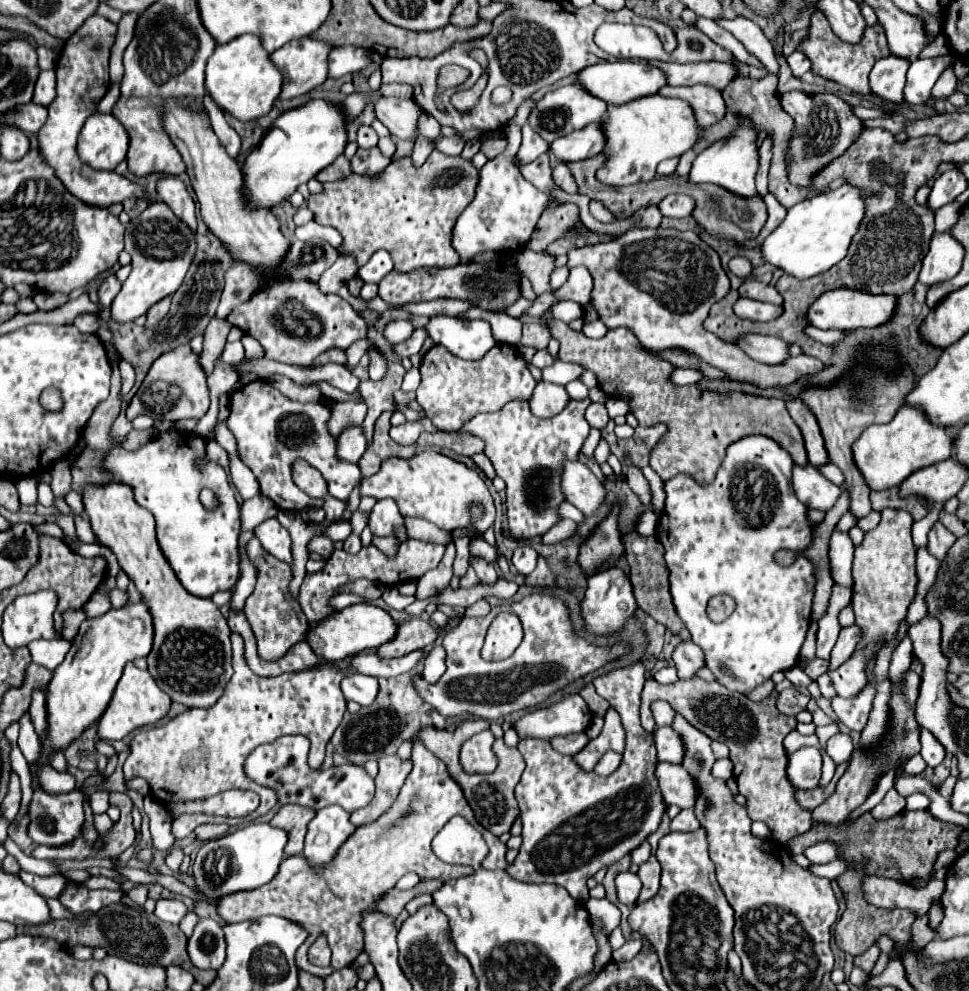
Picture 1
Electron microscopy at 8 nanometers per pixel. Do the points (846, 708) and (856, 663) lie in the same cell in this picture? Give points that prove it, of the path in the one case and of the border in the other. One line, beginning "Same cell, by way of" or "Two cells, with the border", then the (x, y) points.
Two cells, with the border (838, 696), (844, 697), (845, 699), (853, 699), (853, 697), (859, 695), (859, 693), (869, 683)

